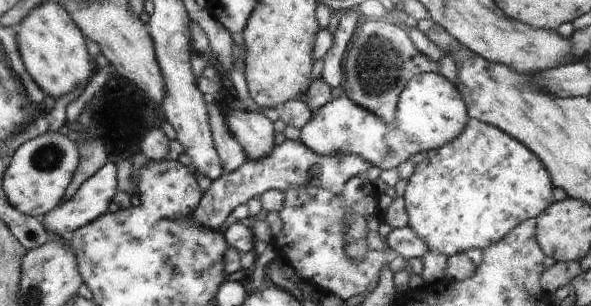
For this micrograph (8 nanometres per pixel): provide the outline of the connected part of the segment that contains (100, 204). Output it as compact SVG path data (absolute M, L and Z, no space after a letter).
M107 162L96 174L93 174L80 185L72 198L62 201L54 210L41 218L42 224L48 233L52 232L52 235L56 234L56 236L65 238L81 226L94 222L97 218L106 214L117 191L117 165Z

